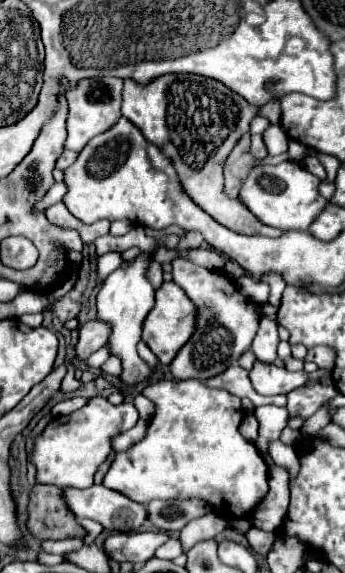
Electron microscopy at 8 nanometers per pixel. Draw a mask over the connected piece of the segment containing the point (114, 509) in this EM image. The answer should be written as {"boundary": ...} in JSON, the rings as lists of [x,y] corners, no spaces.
{"boundary":[[[92,485],[88,489],[62,487],[62,497],[78,519],[94,519],[108,531],[134,531],[146,521],[144,505],[104,485]]]}

